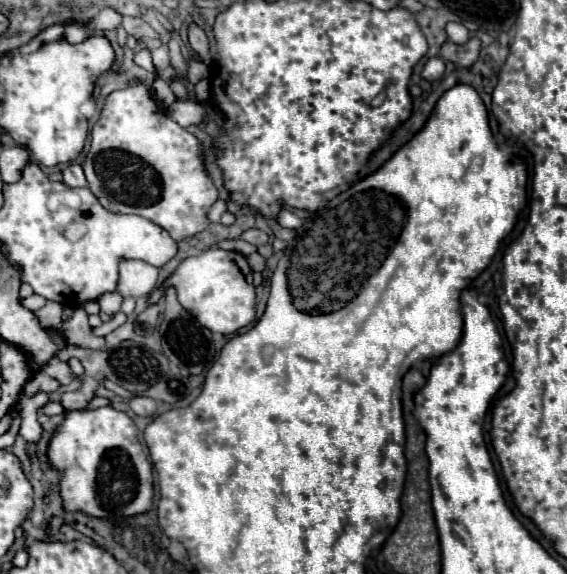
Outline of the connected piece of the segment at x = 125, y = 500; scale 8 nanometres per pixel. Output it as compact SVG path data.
M114 407L66 413L48 443L46 457L48 465L60 473L60 497L68 513L82 511L96 519L128 519L152 507L152 465L138 439L138 427Z

